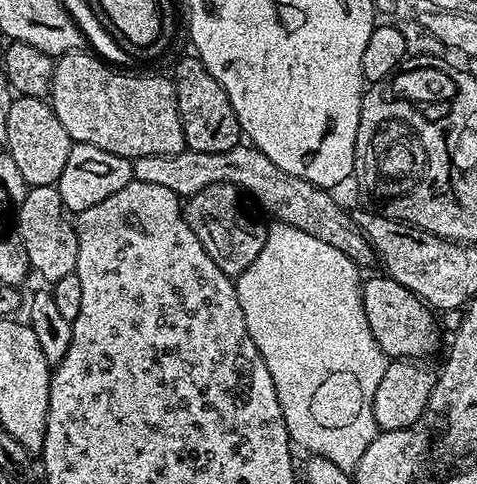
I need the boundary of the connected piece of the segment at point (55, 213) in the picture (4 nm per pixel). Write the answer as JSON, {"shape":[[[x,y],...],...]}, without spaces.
{"shape":[[[31,186],[24,200],[17,203],[18,227],[16,233],[24,242],[28,252],[30,269],[34,274],[47,278],[53,284],[60,276],[68,276],[76,271],[78,255],[78,234],[74,231],[74,222],[68,213],[64,200],[60,200],[57,186]]]}

